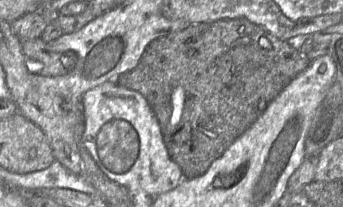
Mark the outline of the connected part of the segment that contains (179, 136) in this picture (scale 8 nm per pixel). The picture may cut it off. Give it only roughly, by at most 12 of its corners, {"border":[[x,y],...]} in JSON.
{"border":[[245,18],[158,37],[142,94],[184,178],[309,65]]}

